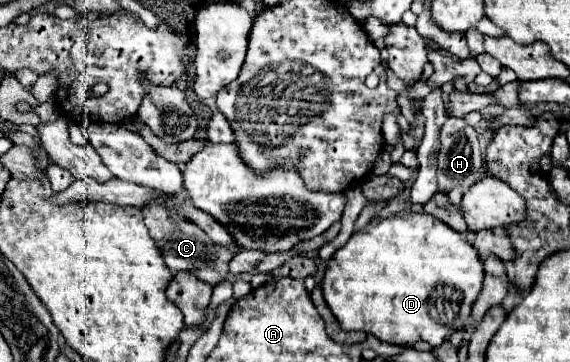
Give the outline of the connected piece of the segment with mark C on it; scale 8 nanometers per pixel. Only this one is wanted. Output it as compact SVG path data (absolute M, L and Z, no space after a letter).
M152 204L150 208L144 210L144 220L150 230L150 236L154 238L154 242L162 250L164 262L172 274L188 272L210 286L224 282L224 278L228 274L228 262L234 258L234 252L226 250L226 246L218 246L218 244L210 242L210 236L204 230L200 230L192 222L184 220L182 216L178 216L178 212L172 208Z

